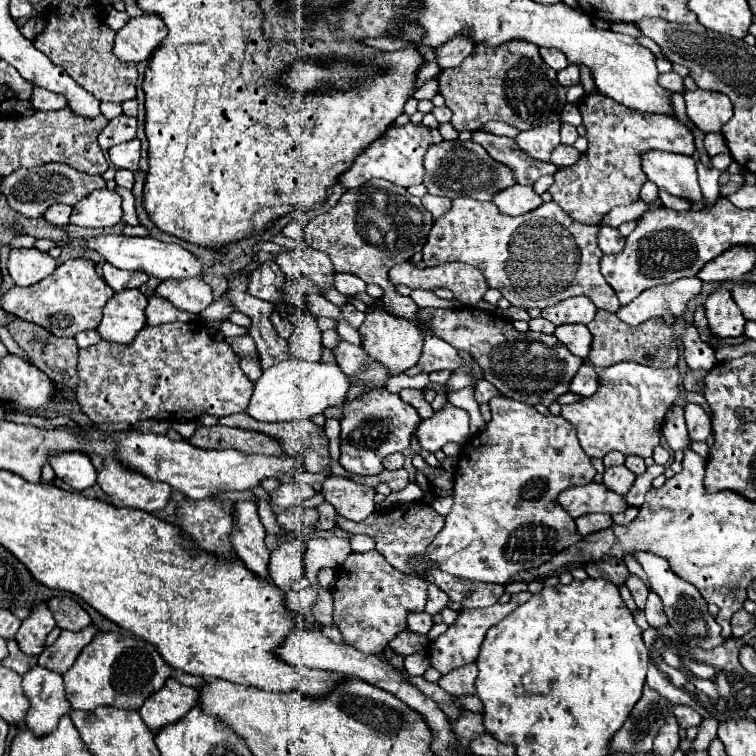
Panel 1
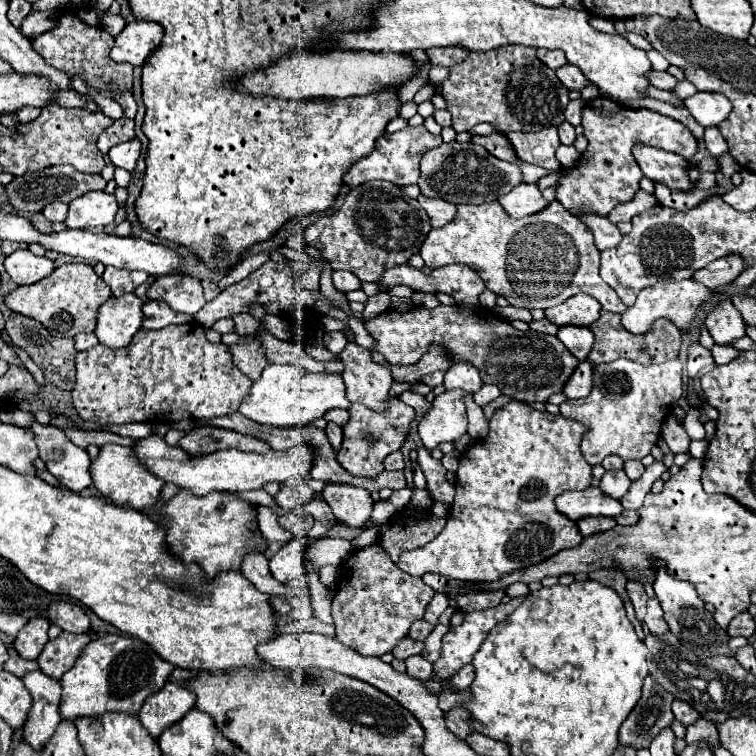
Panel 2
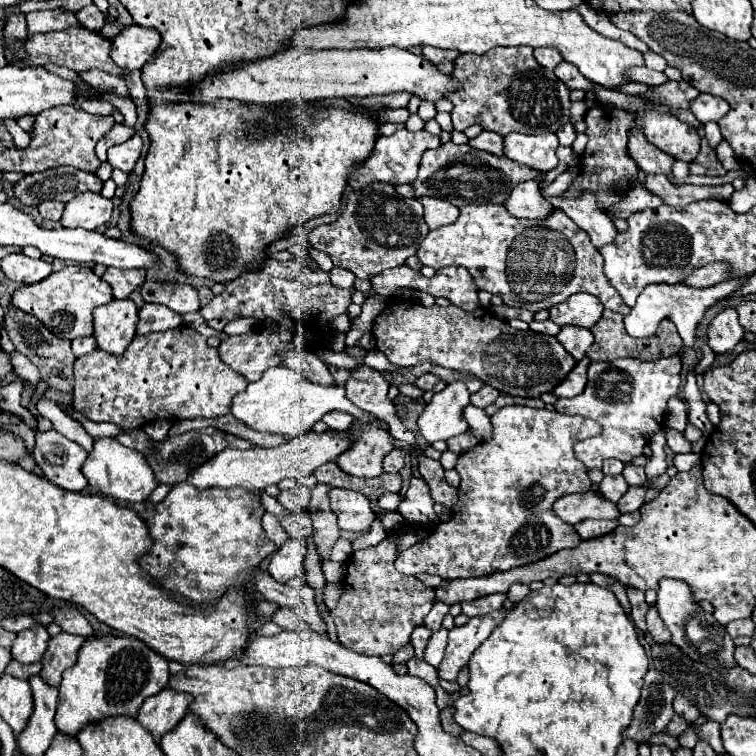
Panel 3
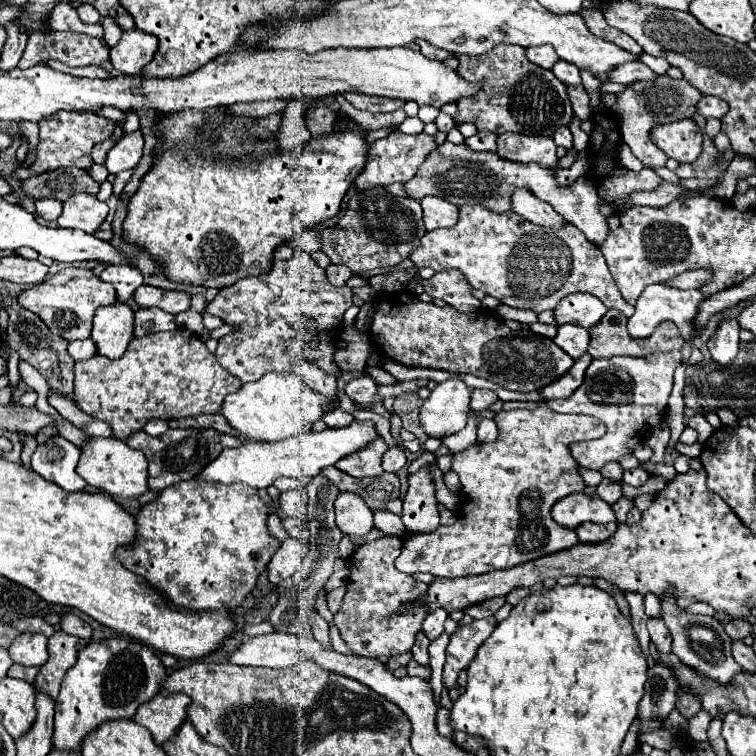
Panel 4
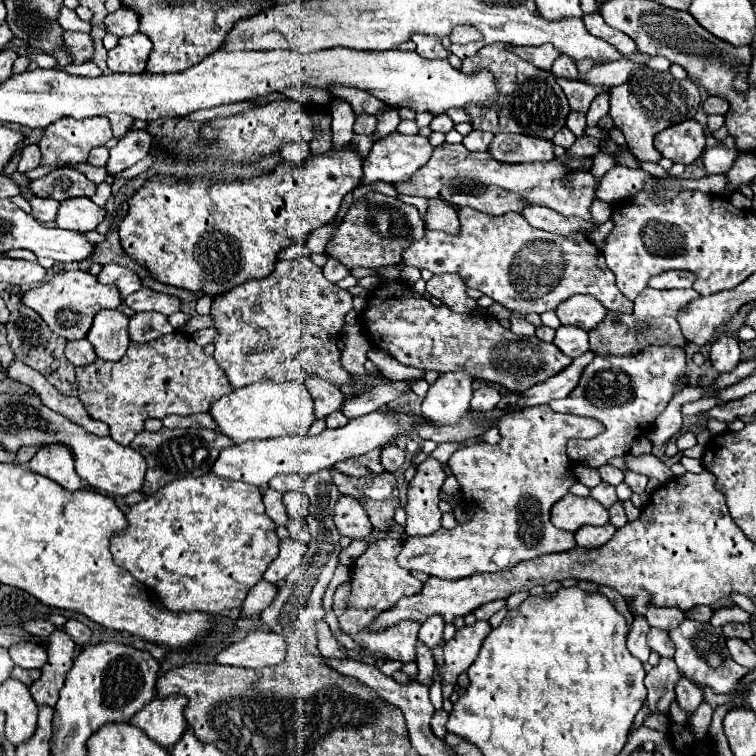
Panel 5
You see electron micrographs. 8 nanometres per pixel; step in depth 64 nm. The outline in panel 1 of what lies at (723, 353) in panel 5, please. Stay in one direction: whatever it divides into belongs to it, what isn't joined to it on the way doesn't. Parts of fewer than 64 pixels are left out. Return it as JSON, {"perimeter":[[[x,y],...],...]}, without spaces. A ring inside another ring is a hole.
{"perimeter":[[[720,288],[712,292],[706,298],[706,318],[708,328],[712,328],[712,334],[718,338],[730,338],[730,336],[742,336],[746,318],[742,316],[740,308],[732,300],[732,294],[726,288]]]}

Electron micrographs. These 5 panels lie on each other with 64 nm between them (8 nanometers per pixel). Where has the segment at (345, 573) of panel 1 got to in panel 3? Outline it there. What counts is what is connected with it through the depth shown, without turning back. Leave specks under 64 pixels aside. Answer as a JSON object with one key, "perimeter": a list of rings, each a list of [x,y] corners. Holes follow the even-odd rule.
{"perimeter":[[[384,538],[380,544],[358,550],[346,562],[346,578],[342,582],[342,596],[330,616],[334,618],[338,640],[364,656],[394,654],[398,648],[410,642],[412,628],[422,624],[434,602],[434,590],[424,586],[414,576],[396,572],[396,544]]]}

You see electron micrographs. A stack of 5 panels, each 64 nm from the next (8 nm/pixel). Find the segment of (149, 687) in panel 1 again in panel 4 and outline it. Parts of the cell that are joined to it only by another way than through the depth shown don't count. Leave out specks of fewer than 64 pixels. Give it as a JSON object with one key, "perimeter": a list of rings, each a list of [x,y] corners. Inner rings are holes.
{"perimeter":[[[108,638],[82,646],[76,664],[66,672],[54,718],[54,746],[62,750],[80,750],[82,738],[106,720],[132,718],[142,702],[154,698],[164,680],[166,666],[150,646],[132,638]]]}

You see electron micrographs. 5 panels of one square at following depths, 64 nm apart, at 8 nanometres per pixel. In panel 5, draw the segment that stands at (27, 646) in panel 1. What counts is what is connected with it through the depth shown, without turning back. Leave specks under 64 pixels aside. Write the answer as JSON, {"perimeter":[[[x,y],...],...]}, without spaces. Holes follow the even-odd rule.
{"perimeter":[[[18,642],[10,646],[10,658],[14,660],[16,666],[32,670],[32,668],[42,668],[48,660],[46,650],[38,642]]]}

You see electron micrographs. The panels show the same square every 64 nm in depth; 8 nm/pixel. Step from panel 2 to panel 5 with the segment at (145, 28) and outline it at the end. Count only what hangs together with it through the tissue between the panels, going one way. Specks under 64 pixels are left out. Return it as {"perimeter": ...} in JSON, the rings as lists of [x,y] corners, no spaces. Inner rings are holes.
{"perimeter":[[[138,32],[136,36],[120,38],[118,46],[108,50],[108,68],[112,72],[140,74],[146,68],[150,52],[152,52],[152,42],[142,32]]]}

